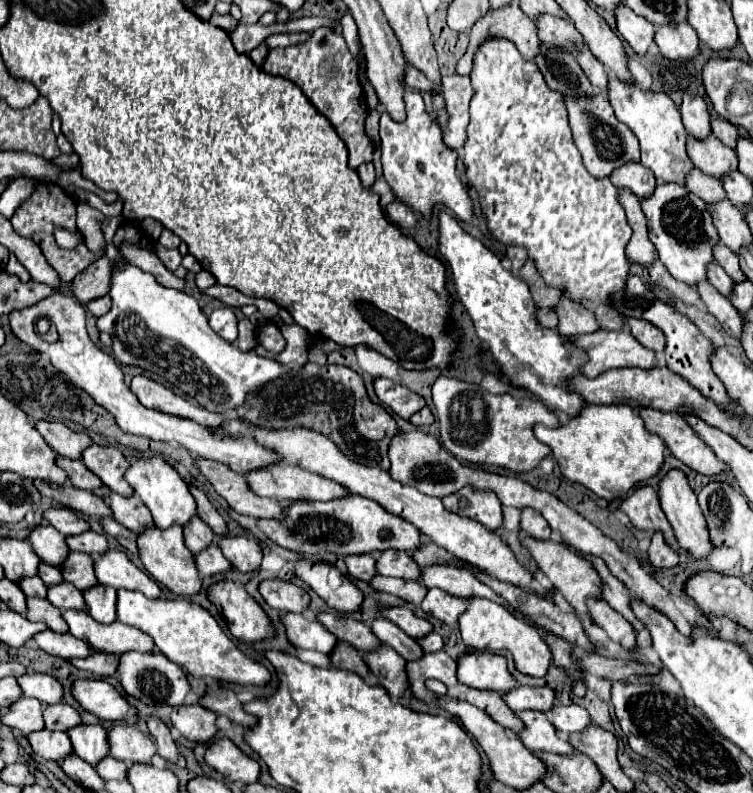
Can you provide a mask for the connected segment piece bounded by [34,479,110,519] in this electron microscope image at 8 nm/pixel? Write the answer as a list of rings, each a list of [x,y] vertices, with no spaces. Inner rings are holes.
[[[36,479],[34,487],[40,491],[40,495],[52,499],[58,505],[64,505],[68,509],[80,511],[88,517],[108,517],[110,515],[110,507],[106,505],[104,499],[100,499],[98,495],[94,495],[92,491],[84,491],[84,489],[76,489],[72,487],[68,481],[64,485],[50,485],[46,481]]]

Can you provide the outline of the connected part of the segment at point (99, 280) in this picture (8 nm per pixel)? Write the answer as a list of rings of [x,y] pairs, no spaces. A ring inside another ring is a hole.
[[[100,257],[98,261],[94,261],[94,265],[84,269],[72,281],[74,297],[86,305],[90,299],[106,295],[112,283],[112,271],[114,271],[114,263],[108,257]]]

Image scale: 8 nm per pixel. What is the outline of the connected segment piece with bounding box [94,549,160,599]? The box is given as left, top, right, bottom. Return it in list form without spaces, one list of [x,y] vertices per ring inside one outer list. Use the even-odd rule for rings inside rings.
[[[108,549],[106,553],[102,553],[96,561],[94,561],[94,571],[96,571],[96,577],[98,577],[98,583],[100,585],[110,585],[114,589],[132,589],[132,591],[142,591],[146,597],[158,597],[160,595],[160,587],[154,579],[150,579],[144,571],[140,571],[128,557],[122,549]]]

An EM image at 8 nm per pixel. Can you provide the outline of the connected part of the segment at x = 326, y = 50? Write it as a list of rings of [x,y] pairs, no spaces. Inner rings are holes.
[[[330,27],[316,29],[310,39],[304,43],[284,47],[284,49],[270,49],[266,63],[262,69],[270,75],[280,75],[296,83],[302,93],[314,103],[314,107],[330,119],[334,129],[338,131],[340,139],[346,143],[350,151],[350,167],[358,167],[362,163],[372,161],[372,141],[366,135],[364,121],[368,117],[368,105],[364,99],[364,91],[358,79],[358,61],[350,53],[344,37]]]

